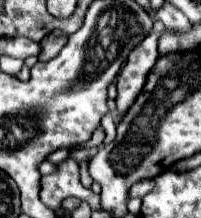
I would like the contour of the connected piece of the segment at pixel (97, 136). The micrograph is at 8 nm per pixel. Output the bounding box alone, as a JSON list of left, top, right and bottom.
[75,126,104,150]

